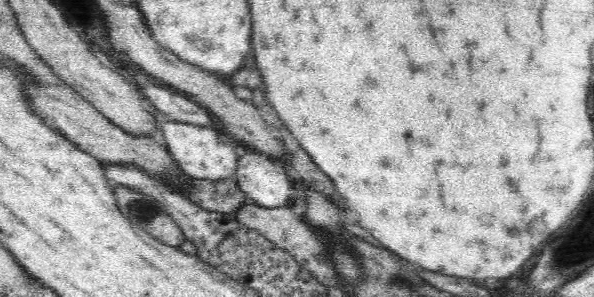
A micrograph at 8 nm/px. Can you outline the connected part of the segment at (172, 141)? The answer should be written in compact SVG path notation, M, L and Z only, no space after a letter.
M171 121L163 123L165 147L179 163L181 170L187 175L200 180L223 180L235 176L238 166L235 145L225 135L219 135L214 128Z

